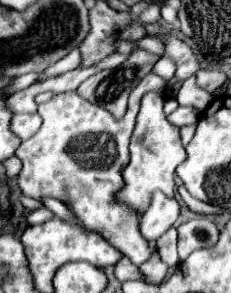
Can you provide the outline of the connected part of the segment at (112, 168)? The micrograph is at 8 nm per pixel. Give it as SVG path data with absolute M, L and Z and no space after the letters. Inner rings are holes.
M156 74L144 76L144 80L132 88L128 112L122 120L114 120L108 110L90 104L76 92L54 96L38 106L38 114L44 120L40 130L16 150L16 156L22 160L22 170L18 174L18 186L22 194L30 198L52 196L64 204L72 204L74 214L88 230L102 234L136 266L146 262L152 252L144 236L140 236L136 214L130 208L124 208L124 204L116 202L114 194L124 186L122 168L128 164L128 140L136 122L140 100L150 90L164 92L166 80Z

